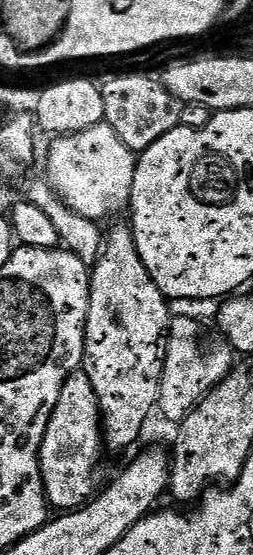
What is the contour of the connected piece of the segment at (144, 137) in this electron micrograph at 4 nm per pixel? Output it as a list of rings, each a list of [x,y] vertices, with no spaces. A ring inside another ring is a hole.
[[[119,74],[107,83],[104,81],[101,89],[105,100],[105,120],[109,128],[113,128],[113,132],[121,136],[121,144],[125,144],[125,148],[130,150],[142,152],[149,149],[157,144],[157,140],[161,140],[161,136],[165,136],[165,132],[173,132],[183,121],[184,102],[173,96],[158,77],[150,78],[147,74]]]

